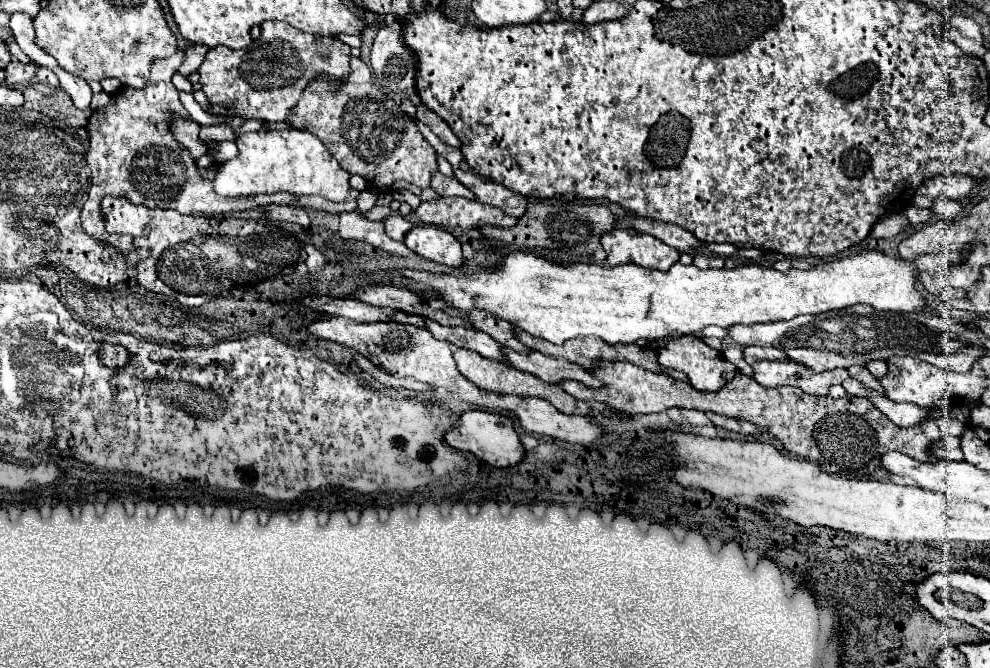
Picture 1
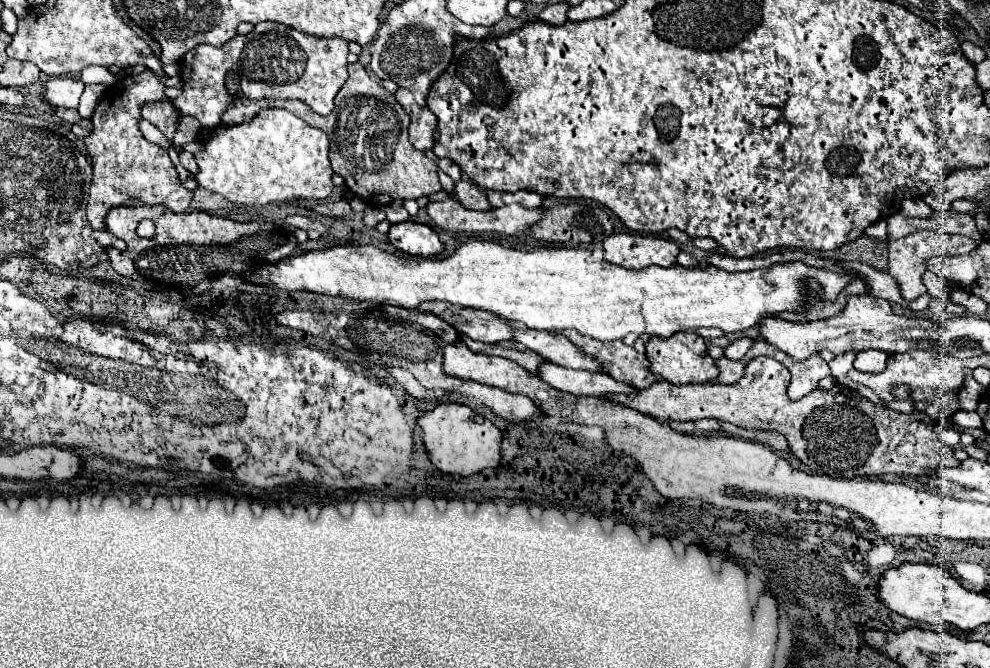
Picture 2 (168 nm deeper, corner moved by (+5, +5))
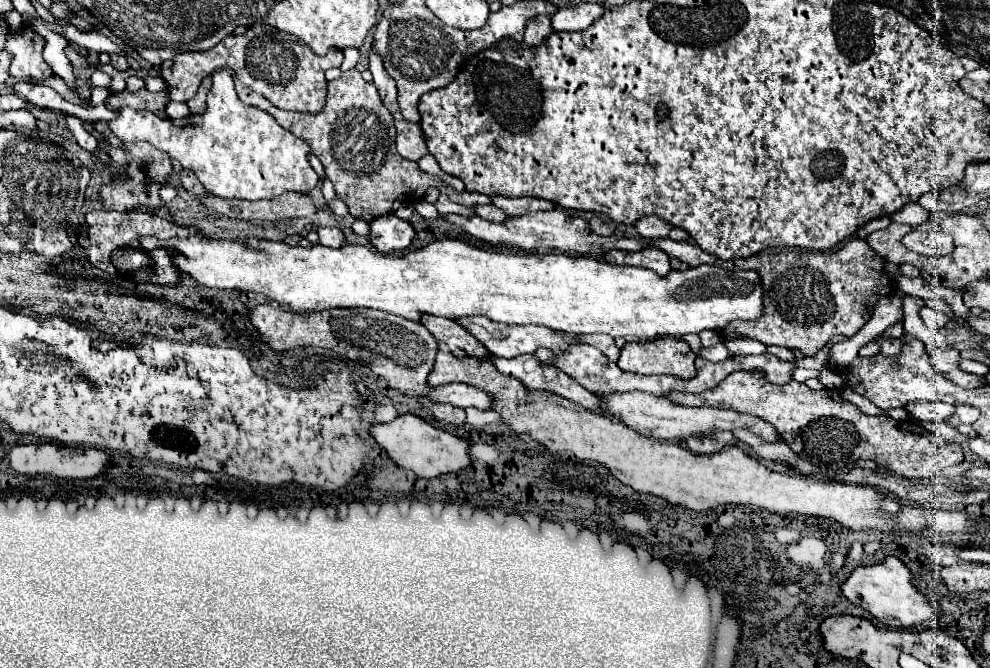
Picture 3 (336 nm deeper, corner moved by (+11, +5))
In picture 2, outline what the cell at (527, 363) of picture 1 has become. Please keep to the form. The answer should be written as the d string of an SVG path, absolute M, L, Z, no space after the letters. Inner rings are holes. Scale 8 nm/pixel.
M541 363L539 367L539 377L549 383L551 387L559 391L567 391L573 395L593 395L593 397L605 397L609 393L625 393L635 391L631 385L621 383L611 379L605 373L591 373L591 371L579 371L579 369L569 369L561 367L555 363Z

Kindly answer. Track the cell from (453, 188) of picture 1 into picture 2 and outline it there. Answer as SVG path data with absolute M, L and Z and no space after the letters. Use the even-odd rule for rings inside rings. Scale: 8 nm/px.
M457 181L451 195L467 209L475 209L475 211L485 211L485 209L491 209L487 197L485 197L485 191L479 189L475 183L471 181Z

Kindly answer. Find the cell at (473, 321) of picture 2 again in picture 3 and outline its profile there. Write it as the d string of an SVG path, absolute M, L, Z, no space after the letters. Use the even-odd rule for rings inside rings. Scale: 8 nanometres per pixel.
M469 317L469 319L457 319L457 323L465 325L465 329L469 329L493 355L497 357L505 357L505 359L513 359L517 355L533 355L539 347L545 347L549 351L553 351L555 355L563 353L569 349L569 345L579 345L581 339L579 335L569 335L563 331L553 331L549 327L541 327L541 325L501 325L501 323L489 323L489 319L485 317Z

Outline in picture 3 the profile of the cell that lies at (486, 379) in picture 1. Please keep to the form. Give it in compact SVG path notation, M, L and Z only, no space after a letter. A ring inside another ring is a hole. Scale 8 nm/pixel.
M439 351L433 371L429 373L429 387L445 385L445 383L465 383L485 391L493 403L491 411L499 413L501 421L511 427L517 435L529 435L533 441L543 443L551 451L571 451L577 459L597 461L609 469L609 473L629 485L639 493L651 493L667 499L669 503L677 503L689 507L693 511L707 511L717 505L733 503L733 505L755 505L767 509L777 515L789 513L805 513L817 517L829 517L839 521L841 525L863 531L863 529L897 529L897 531L913 531L921 533L927 525L935 525L947 533L971 531L973 517L967 513L949 513L949 511L929 511L925 507L905 505L901 511L887 513L881 509L883 495L873 487L861 485L845 485L845 483L825 483L813 481L809 477L785 475L769 471L757 459L749 457L741 447L725 447L713 455L695 455L681 445L665 445L665 441L647 439L623 425L617 419L605 415L593 415L569 399L557 399L557 395L549 395L549 391L525 391L517 379L509 379L501 375L493 363L483 359L457 359L449 351Z

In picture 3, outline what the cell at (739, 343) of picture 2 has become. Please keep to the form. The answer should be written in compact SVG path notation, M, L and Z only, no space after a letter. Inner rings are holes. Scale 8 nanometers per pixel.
M717 343L713 347L703 347L699 353L697 353L701 359L707 359L707 361L725 361L729 357L729 349L725 347L725 343Z

